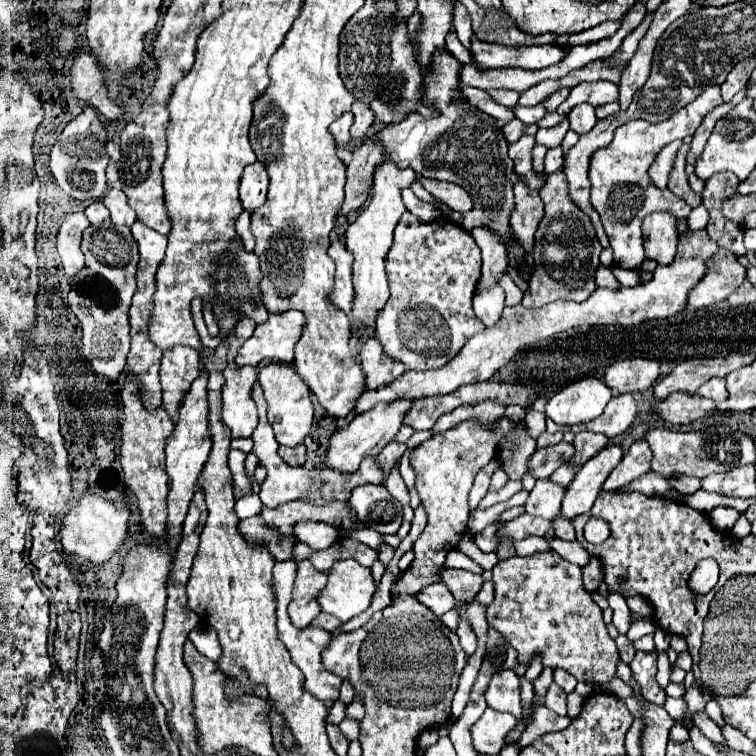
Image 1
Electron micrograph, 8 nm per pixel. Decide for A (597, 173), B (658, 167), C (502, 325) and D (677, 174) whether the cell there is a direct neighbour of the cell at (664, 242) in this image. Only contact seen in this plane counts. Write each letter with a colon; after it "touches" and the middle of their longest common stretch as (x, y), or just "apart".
A: touches (645, 217)
B: apart
C: touches (665, 264)
D: apart

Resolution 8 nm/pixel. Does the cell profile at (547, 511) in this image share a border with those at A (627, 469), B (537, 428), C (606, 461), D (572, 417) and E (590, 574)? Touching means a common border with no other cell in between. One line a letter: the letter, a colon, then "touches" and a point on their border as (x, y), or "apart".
A: apart
B: apart
C: touches (561, 502)
D: apart
E: apart

